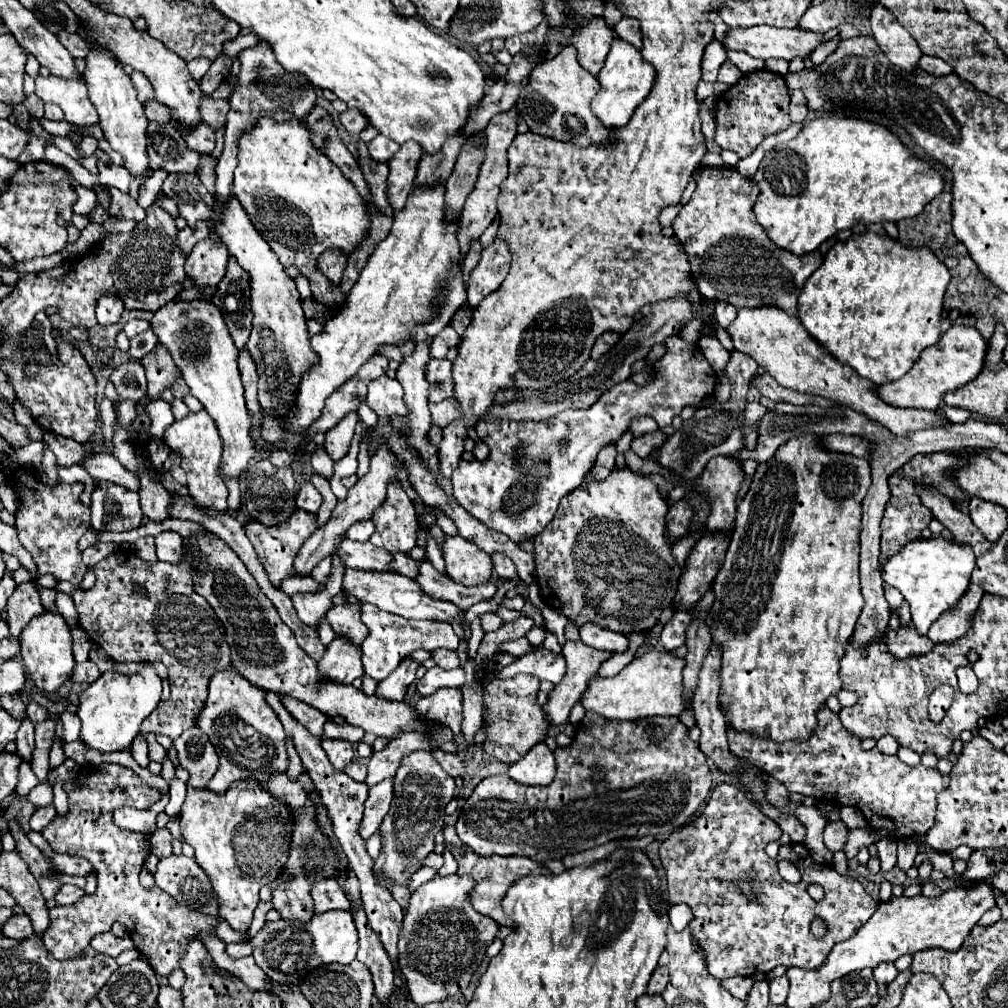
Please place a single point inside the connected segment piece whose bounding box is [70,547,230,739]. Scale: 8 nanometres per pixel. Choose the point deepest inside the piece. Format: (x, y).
(136, 612)

